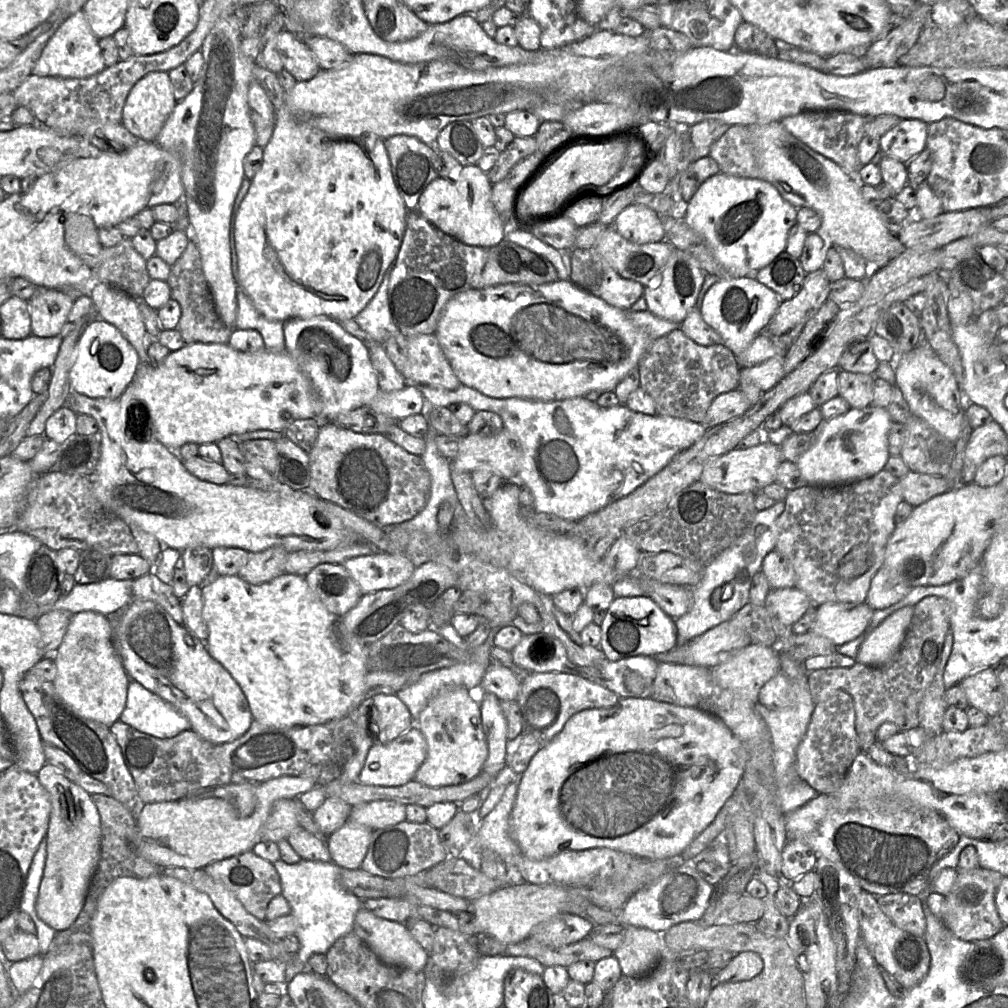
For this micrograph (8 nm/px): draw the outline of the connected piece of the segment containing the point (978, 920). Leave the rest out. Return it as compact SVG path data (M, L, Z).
M983 867L958 870L957 879L943 904L942 922L945 927L967 942L985 940L996 935L1004 927L995 904L996 890L1002 877L1001 873Z

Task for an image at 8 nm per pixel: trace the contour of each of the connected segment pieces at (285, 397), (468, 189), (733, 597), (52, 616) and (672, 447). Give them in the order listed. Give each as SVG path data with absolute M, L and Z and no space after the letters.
M102 282L93 288L90 298L94 304L94 315L116 327L136 350L139 364L131 381L133 397L147 409L150 438L166 448L178 450L186 443L216 443L223 438L249 431L284 431L296 420L320 417L320 398L310 380L287 352L273 353L264 349L246 353L233 349L228 343L193 343L170 352L160 364L151 364L144 352L146 329L137 305L138 300Z
M477 165L463 166L456 179L437 178L422 192L417 211L443 233L470 245L490 248L499 244L508 230L491 200L492 184Z
M785 500L776 501L771 507L757 511L744 533L730 547L703 568L701 580L690 588L690 609L675 620L677 645L685 645L707 630L728 621L749 602L751 580L761 570L764 557L773 549L778 538L777 518L785 509Z
M52 610L36 620L41 632L46 658L53 658L61 645L74 614L66 610Z
M430 385L417 386L424 395L425 400L433 406L448 407L453 403L465 403L472 407L475 411L485 410L498 414L502 419L503 428L510 433L510 435L516 441L521 452L519 468L515 480L525 484L531 490L534 496L533 507L537 512L553 514L566 520L580 520L589 514L599 511L612 502L629 495L639 486L644 484L648 479L661 471L675 455L694 444L707 430L707 428L701 423L693 422L687 419L680 419L670 416L647 415L632 411L624 404L618 404L612 407L602 407L599 406L595 401L589 400L582 396L557 401L537 401L516 397L492 398L464 385L460 385L455 390L447 390Z

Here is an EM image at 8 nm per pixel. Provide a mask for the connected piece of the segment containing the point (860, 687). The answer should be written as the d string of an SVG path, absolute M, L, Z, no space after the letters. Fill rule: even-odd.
M927 596L914 605L901 647L888 664L875 667L856 661L850 667L821 668L808 672L809 690L814 704L827 700L839 689L851 695L859 752L866 752L877 741L876 730L884 722L894 723L899 731L918 727L918 706L941 662L952 612L952 605L947 599Z

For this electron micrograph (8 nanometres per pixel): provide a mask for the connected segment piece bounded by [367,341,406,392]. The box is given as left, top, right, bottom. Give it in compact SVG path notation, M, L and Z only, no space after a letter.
M373 341L367 345L367 348L380 391L392 392L402 389L406 380L388 357L383 343Z

